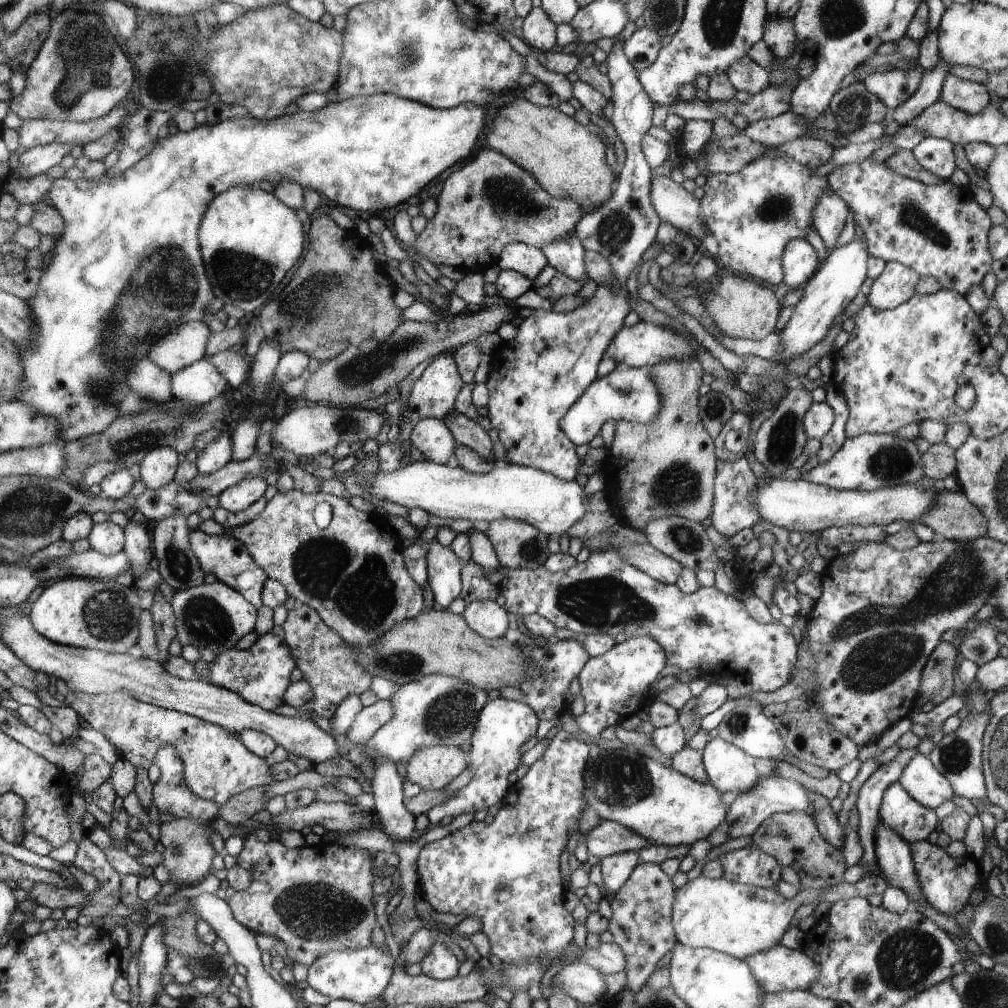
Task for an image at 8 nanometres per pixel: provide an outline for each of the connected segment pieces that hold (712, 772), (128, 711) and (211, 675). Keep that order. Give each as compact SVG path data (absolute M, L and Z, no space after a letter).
M717 737L710 740L706 744L704 750L701 750L702 765L706 770L706 775L709 778L712 786L722 792L733 792L737 796L748 792L758 780L772 776L772 778L782 778L775 770L776 763L781 763L780 760L772 760L772 758L755 758L749 756L742 749L732 745L722 738Z
M68 692L59 699L51 699L49 702L42 700L42 706L49 704L72 708L79 714L86 728L102 733L115 746L118 755L126 758L136 768L148 769L152 766L160 746L174 746L178 756L184 760L184 776L188 788L196 796L204 797L204 800L226 804L232 796L275 782L271 773L273 766L267 764L266 758L249 752L247 746L239 740L238 734L194 716L146 704L128 692Z
M274 626L270 632L259 636L254 646L248 650L230 648L216 655L212 663L208 663L208 682L220 688L236 692L250 704L260 706L266 711L274 711L283 705L286 690L291 687L290 674L298 668L291 646L287 644L286 630L282 626Z

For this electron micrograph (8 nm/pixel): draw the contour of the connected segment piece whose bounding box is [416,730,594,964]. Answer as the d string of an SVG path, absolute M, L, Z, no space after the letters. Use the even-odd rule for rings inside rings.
M560 730L554 738L549 742L545 754L536 762L530 766L528 772L524 775L524 778L520 778L514 785L511 786L508 792L507 798L502 802L502 808L496 812L494 820L490 824L485 822L472 821L464 828L460 830L454 830L450 832L448 836L444 836L442 840L436 840L436 842L430 842L426 844L420 854L418 854L417 869L418 874L418 891L425 900L430 903L433 910L437 913L448 913L459 915L464 913L466 916L479 916L482 923L482 932L488 939L488 952L494 956L497 956L502 962L512 962L512 964L518 964L518 962L552 962L556 960L566 948L568 944L572 944L572 938L574 938L574 918L572 914L564 908L564 894L562 894L562 878L558 868L560 868L560 854L562 850L566 848L566 842L572 834L572 830L578 828L578 822L580 822L580 816L582 816L582 808L586 804L586 780L584 780L584 772L588 772L588 760L592 758L594 753L590 745L582 742L578 736L566 733L564 730Z

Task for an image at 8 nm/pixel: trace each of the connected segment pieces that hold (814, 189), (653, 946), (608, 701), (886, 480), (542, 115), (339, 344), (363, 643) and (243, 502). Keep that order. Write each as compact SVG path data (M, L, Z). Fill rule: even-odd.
M762 154L760 160L746 164L740 172L710 173L703 188L706 194L699 200L700 218L720 246L716 255L718 264L734 274L752 276L752 279L760 280L770 287L782 288L784 250L790 240L808 238L808 230L814 228L812 210L826 189L830 188L827 176L818 176L817 170L798 164L788 156L768 158Z
M642 862L610 902L613 912L608 919L608 931L626 956L627 987L632 992L640 992L640 988L654 973L656 964L677 942L672 926L674 896L676 888L672 878L664 874L658 864Z
M634 636L628 637L622 644L615 644L611 650L606 654L598 657L590 657L588 662L584 664L584 668L578 674L578 681L580 681L580 690L586 710L582 716L574 716L576 726L582 730L583 733L591 737L600 735L602 730L610 726L616 726L633 714L639 714L639 708L642 704L642 699L648 692L650 692L650 685L656 680L658 674L664 670L668 664L668 654L664 650L663 645L660 644L654 636Z
M867 433L847 439L840 450L826 464L819 464L810 472L800 474L800 478L813 484L828 486L838 490L858 490L874 492L882 488L915 485L924 476L924 459L916 444L902 440L893 433Z
M517 97L512 102L500 106L497 116L492 120L488 134L484 136L485 143L491 149L515 161L516 164L527 169L536 178L536 181L555 198L570 198L576 204L580 204L580 210L588 215L592 210L604 206L604 202L612 199L615 192L614 172L612 172L606 156L604 156L604 142L592 132L586 130L586 126L578 124L574 118L568 118L566 114L560 114L558 108L539 106L532 104L530 100Z
M315 215L309 221L308 248L304 252L304 260L297 266L288 284L281 290L276 300L261 309L258 314L259 324L264 330L264 340L280 344L280 354L288 350L304 350L320 364L326 360L334 360L342 352L352 346L364 344L364 340L388 340L392 332L400 328L404 318L400 316L404 310L394 306L394 286L390 278L380 272L384 270L372 258L372 250L366 246L368 242L358 234L340 228L332 218L326 215Z
M294 489L288 494L278 492L254 521L248 524L226 528L213 518L209 518L202 520L197 529L209 536L230 534L240 540L248 550L248 554L256 560L256 564L266 572L269 579L284 584L290 597L298 604L310 606L315 610L328 628L338 633L347 644L352 646L356 644L356 648L366 648L378 642L378 638L382 638L384 632L388 632L402 620L418 616L424 604L422 588L411 576L406 562L402 562L396 534L390 529L378 526L371 517L370 514L354 508L346 498L338 498L321 491L308 494ZM322 502L328 502L332 507L330 526L324 529L318 528L314 520L314 510Z
M244 478L240 484L236 484L224 490L219 496L220 507L228 512L237 513L246 510L262 498L266 490L265 478Z

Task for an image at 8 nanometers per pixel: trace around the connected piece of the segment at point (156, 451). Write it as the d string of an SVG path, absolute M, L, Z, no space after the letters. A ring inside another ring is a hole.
M172 446L152 448L138 466L140 478L147 488L158 489L175 480L179 466L178 452Z

